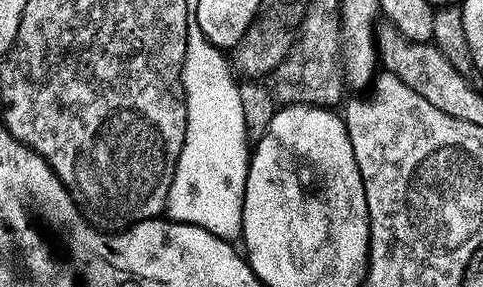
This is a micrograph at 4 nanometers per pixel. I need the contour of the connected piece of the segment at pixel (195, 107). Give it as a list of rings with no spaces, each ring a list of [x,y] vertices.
[[[192,24],[188,28],[186,68],[182,71],[182,79],[186,85],[186,135],[184,148],[180,152],[177,164],[174,165],[174,179],[166,197],[165,213],[175,222],[199,226],[216,236],[234,240],[242,232],[242,201],[252,150],[246,139],[239,83],[227,55],[225,58],[222,54],[225,53],[208,41],[198,25]]]

